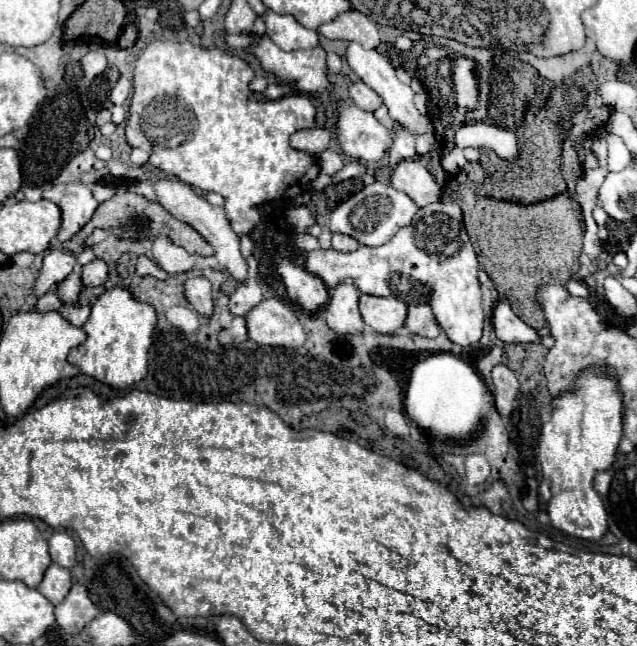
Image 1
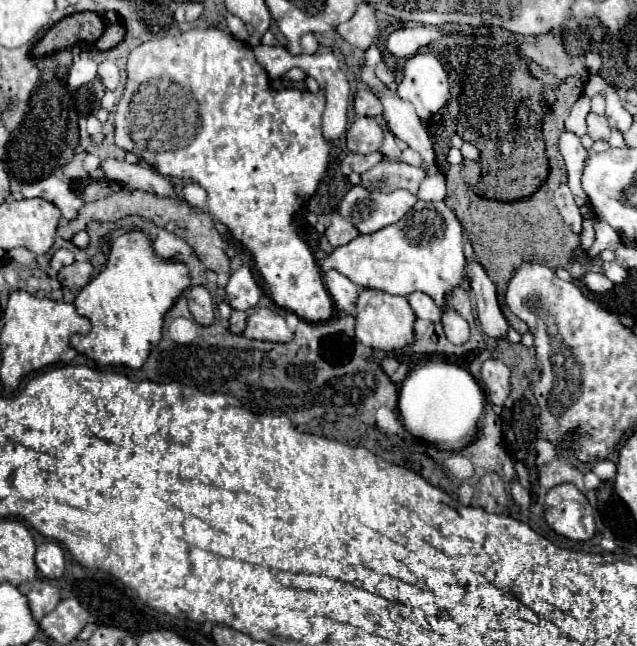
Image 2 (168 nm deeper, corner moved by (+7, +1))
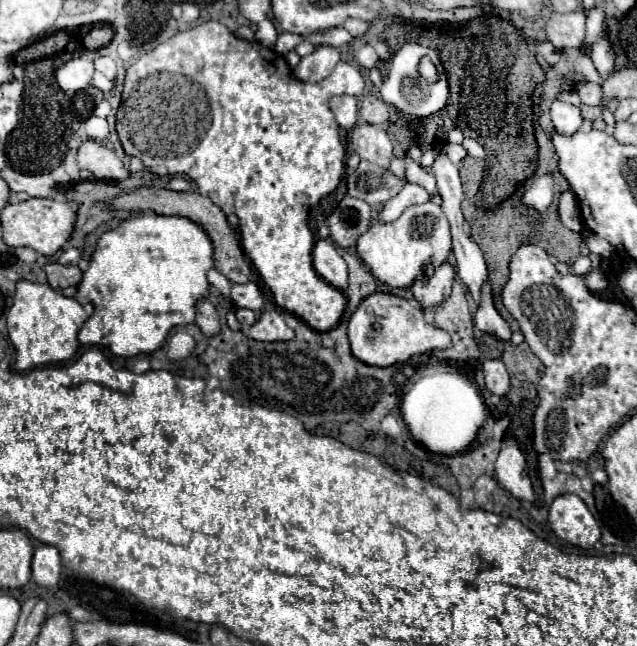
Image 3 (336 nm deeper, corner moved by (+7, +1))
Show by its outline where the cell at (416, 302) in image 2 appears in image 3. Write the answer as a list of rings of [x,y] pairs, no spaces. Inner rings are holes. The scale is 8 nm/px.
[[[446,260],[434,270],[430,278],[416,278],[416,282],[412,284],[412,294],[422,308],[440,306],[440,302],[444,302],[444,298],[448,298],[450,294],[454,276],[456,276],[454,264]]]

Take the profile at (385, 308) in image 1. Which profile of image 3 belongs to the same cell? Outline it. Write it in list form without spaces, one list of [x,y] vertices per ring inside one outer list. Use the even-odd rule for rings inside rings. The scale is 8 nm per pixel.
[[[374,292],[368,298],[364,298],[360,302],[360,306],[356,308],[356,312],[350,318],[348,324],[348,342],[350,342],[350,352],[356,360],[368,364],[368,366],[378,366],[378,368],[388,368],[394,364],[402,364],[408,358],[416,356],[416,354],[424,354],[424,352],[432,352],[432,350],[446,350],[450,348],[452,340],[450,334],[442,328],[436,328],[434,324],[428,324],[424,320],[422,308],[414,308],[408,300],[394,296],[394,294],[382,294],[382,292]],[[376,306],[384,310],[392,310],[388,312],[390,318],[376,318]]]

